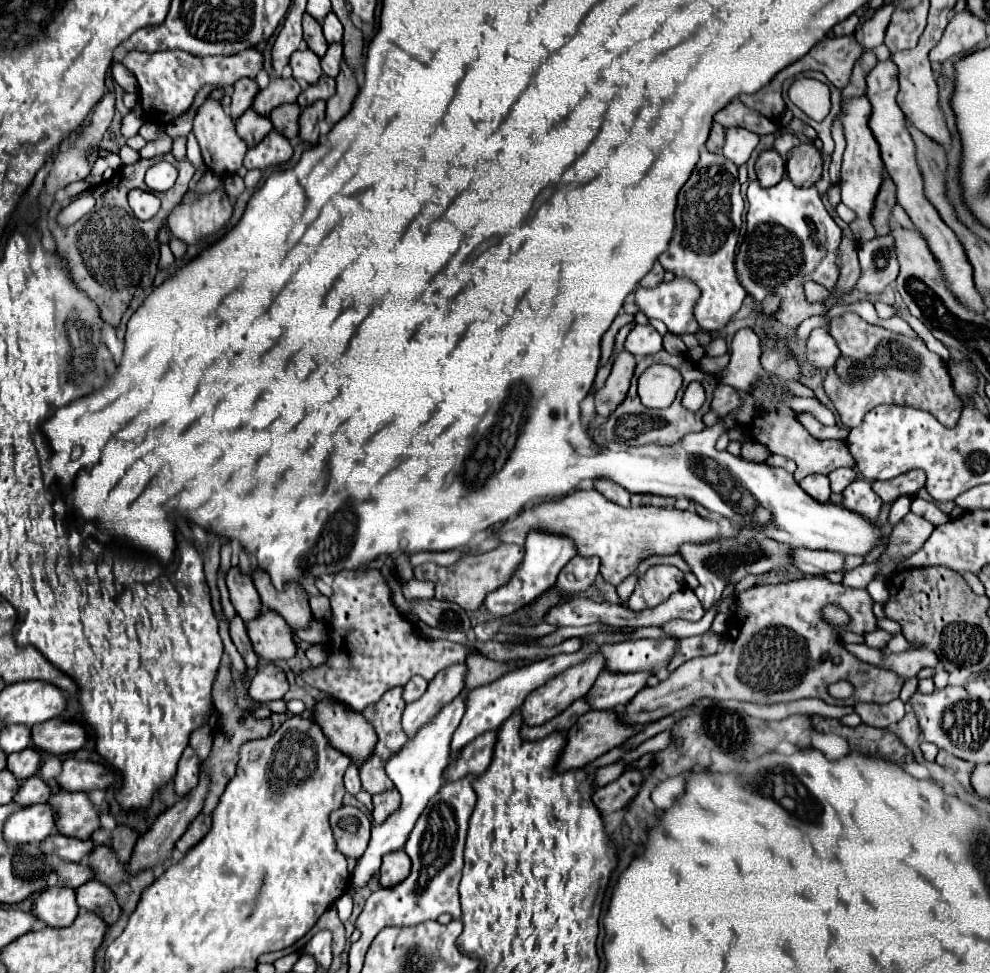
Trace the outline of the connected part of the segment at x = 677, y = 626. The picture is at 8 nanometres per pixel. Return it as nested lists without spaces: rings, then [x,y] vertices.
[[[716,605],[710,607],[706,611],[706,615],[700,619],[700,621],[684,621],[684,619],[672,619],[672,621],[666,621],[660,629],[664,629],[668,635],[672,637],[694,637],[694,635],[704,635],[706,631],[710,631],[710,625],[714,621],[714,615],[716,615]]]

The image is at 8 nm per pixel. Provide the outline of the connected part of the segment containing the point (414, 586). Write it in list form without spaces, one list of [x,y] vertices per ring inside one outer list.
[[[412,579],[410,583],[404,583],[402,593],[408,601],[412,601],[412,599],[432,599],[434,597],[434,585],[432,583],[418,583],[416,579]]]

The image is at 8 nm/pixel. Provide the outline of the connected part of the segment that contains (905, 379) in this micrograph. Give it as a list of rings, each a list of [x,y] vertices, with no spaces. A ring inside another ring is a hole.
[[[856,313],[832,317],[830,333],[840,349],[840,355],[852,359],[850,381],[844,381],[834,369],[826,373],[824,389],[840,413],[842,423],[852,429],[858,427],[864,415],[876,405],[908,405],[932,413],[944,427],[952,429],[962,413],[960,399],[952,393],[952,379],[946,361],[928,351],[920,337],[906,337],[888,331],[880,325],[870,325]],[[906,365],[906,369],[898,367]]]

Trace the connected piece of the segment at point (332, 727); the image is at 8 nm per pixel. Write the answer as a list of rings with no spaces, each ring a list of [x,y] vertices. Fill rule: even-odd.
[[[318,701],[314,713],[330,745],[348,755],[356,767],[362,767],[376,745],[374,727],[370,727],[360,713],[338,701]]]

